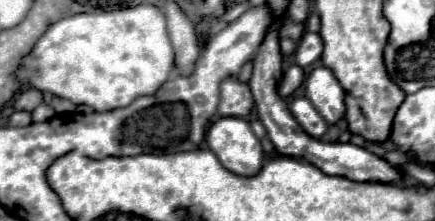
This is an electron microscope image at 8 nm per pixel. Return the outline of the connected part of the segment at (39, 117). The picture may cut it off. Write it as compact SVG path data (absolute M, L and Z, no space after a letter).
M41 103L37 109L33 109L33 121L47 121L55 115L53 107L47 105L47 103Z

